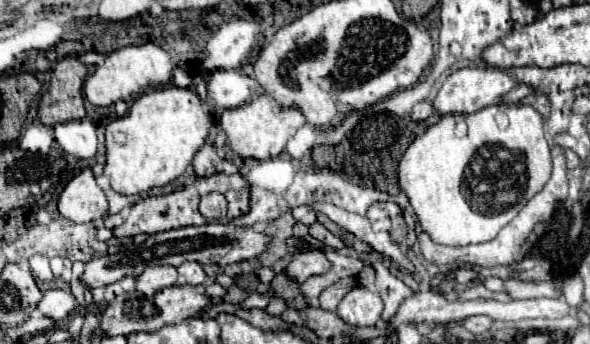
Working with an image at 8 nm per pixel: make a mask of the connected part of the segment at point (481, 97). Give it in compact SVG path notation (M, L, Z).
M464 67L454 71L446 83L442 85L442 89L438 91L434 103L434 111L438 111L440 115L448 115L448 113L474 113L476 109L494 105L500 101L500 97L510 91L516 85L516 79L506 71L506 69L498 69L498 67Z

